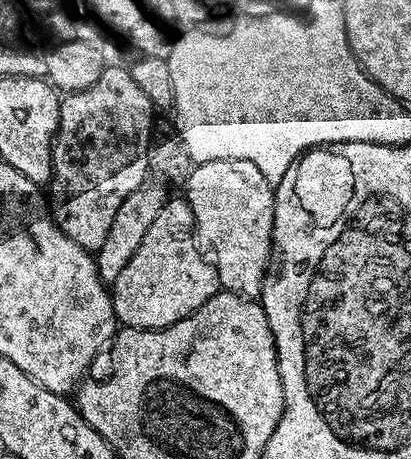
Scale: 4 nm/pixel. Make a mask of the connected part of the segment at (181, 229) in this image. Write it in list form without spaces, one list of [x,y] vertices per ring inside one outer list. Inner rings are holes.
[[[183,196],[165,201],[158,219],[150,223],[150,231],[122,267],[118,279],[111,282],[112,306],[117,322],[130,329],[165,329],[178,319],[186,319],[206,299],[220,289],[220,280],[211,260],[202,252],[194,234],[196,224]]]

